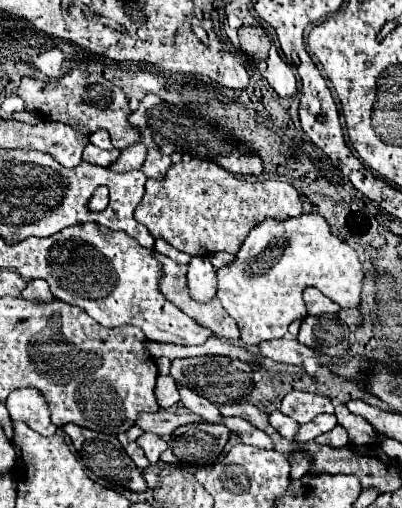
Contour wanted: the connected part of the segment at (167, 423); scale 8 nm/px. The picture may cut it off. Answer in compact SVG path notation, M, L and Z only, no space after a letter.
M158 411L154 415L140 415L138 417L138 427L142 427L144 431L150 431L150 433L156 433L160 437L166 437L170 435L176 427L180 425L188 425L188 423L194 423L194 421L204 421L200 415L194 415L194 413L170 413L170 411Z

